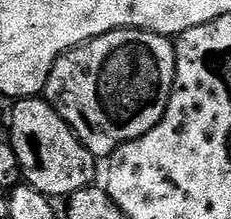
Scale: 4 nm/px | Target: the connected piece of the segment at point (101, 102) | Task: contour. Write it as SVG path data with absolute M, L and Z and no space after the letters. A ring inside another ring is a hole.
M112 30L103 36L91 39L90 42L83 42L79 46L74 46L66 54L62 54L58 58L57 63L51 68L49 79L45 85L43 94L44 97L51 103L59 112L59 116L65 114L63 120L69 118L68 126L73 129L77 139L88 148L98 159L108 159L110 154L114 154L123 144L134 142L139 136L143 136L147 132L151 132L151 128L155 128L155 124L159 124L159 120L163 120L165 109L169 103L169 97L173 91L173 81L177 75L177 51L174 43L170 41L164 34L153 34L150 30Z

